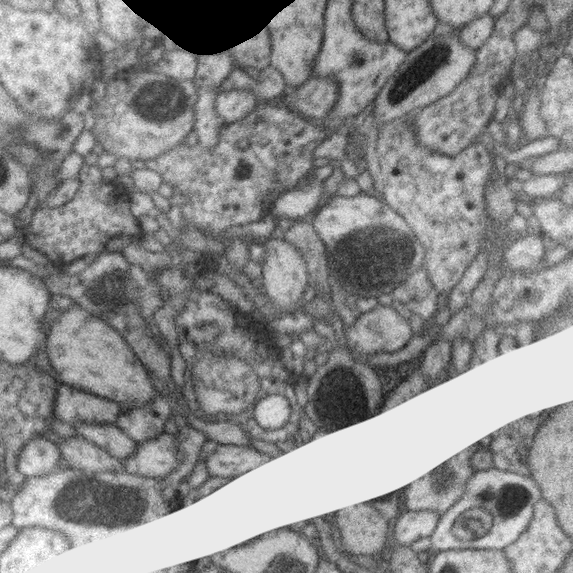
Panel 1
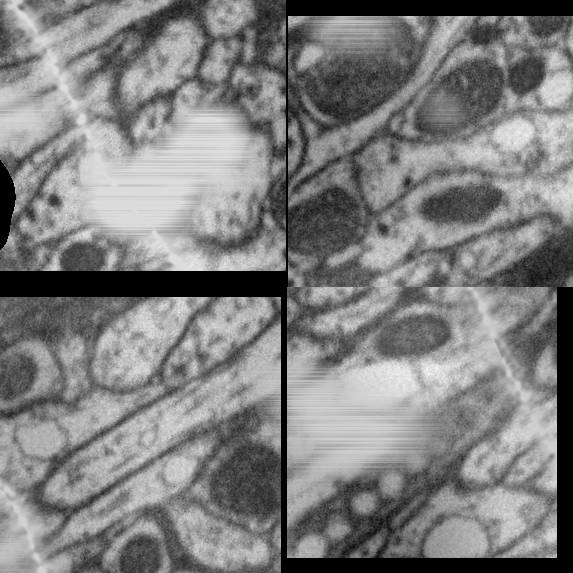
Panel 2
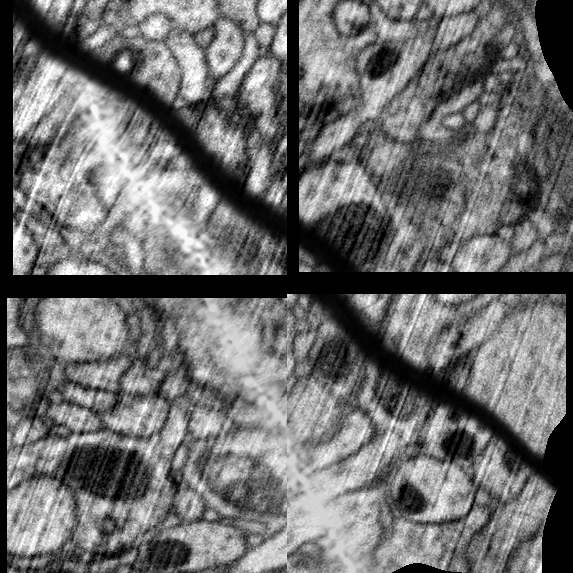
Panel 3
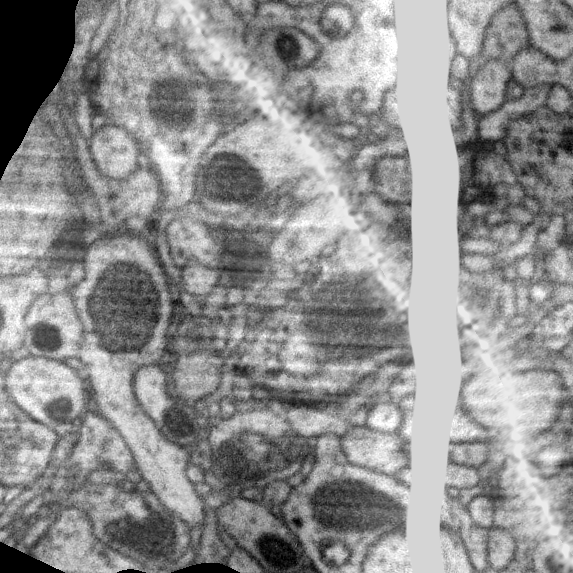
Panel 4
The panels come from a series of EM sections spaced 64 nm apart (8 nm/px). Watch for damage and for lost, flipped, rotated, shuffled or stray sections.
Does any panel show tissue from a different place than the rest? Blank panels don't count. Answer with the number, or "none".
2

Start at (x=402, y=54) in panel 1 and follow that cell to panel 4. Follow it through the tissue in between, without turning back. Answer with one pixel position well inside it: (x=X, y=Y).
(x=368, y=59)

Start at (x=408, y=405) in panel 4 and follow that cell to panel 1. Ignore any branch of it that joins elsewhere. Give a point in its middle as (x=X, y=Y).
(x=71, y=405)

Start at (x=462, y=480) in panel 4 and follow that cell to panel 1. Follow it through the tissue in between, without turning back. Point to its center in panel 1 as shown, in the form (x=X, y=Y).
(x=79, y=454)

